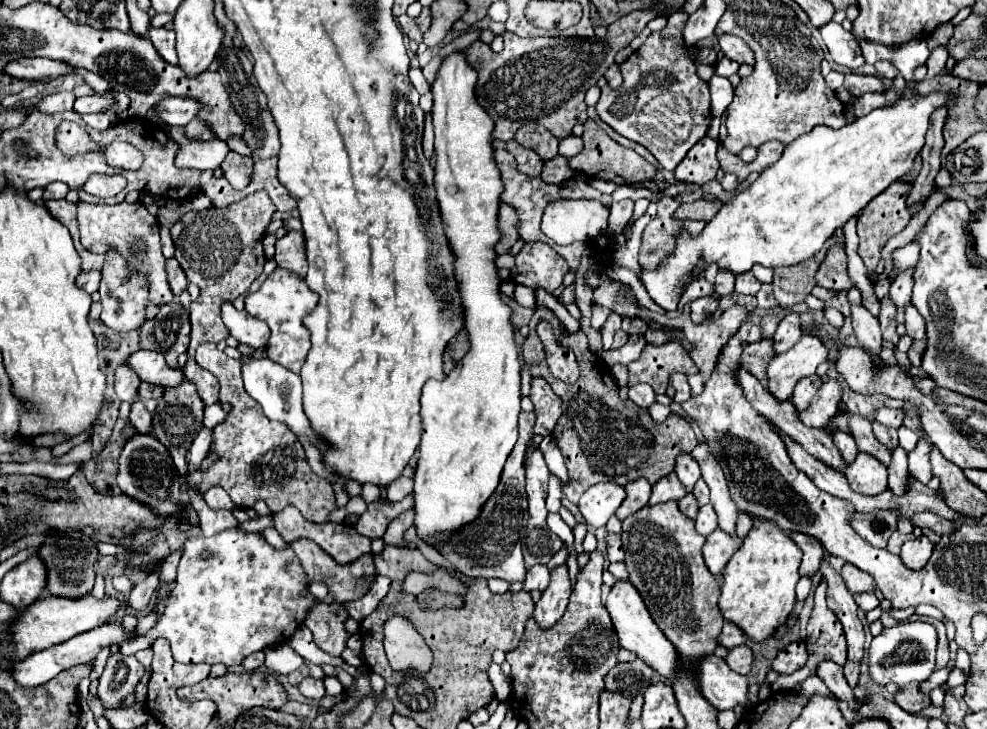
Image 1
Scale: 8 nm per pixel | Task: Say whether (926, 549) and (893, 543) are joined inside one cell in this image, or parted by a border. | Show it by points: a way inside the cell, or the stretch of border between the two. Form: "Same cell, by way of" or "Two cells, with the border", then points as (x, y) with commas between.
Two cells, with the border (900, 555), (902, 546), (905, 545), (907, 541), (915, 540), (915, 538)

